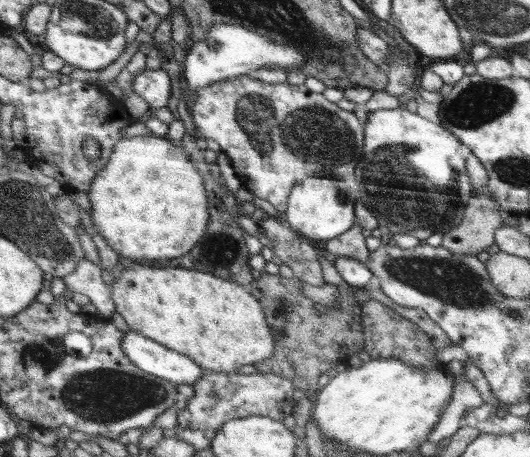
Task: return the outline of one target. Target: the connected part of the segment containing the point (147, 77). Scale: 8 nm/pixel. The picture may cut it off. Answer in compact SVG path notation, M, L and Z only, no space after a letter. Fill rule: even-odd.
M145 68L135 78L133 92L139 94L152 109L163 108L171 98L171 78L165 69Z

